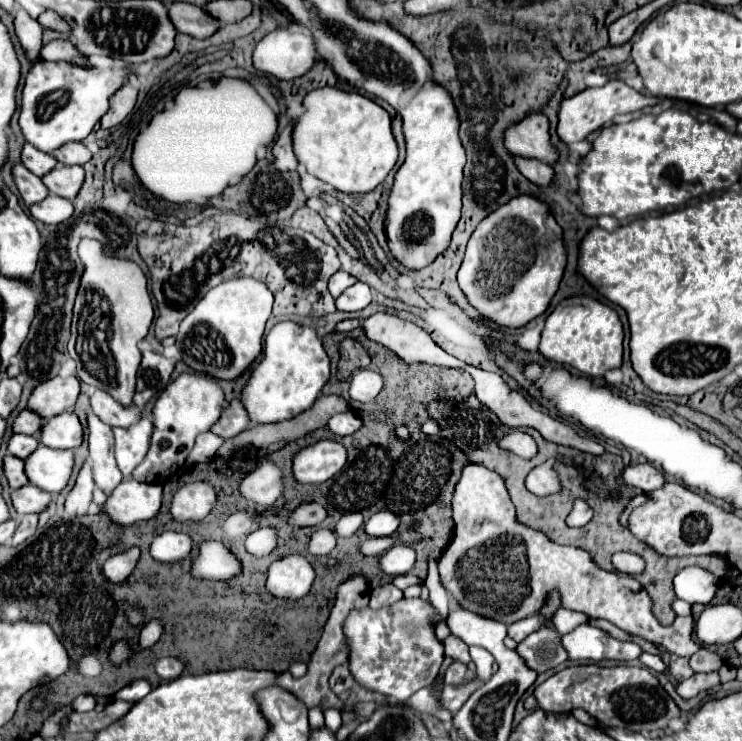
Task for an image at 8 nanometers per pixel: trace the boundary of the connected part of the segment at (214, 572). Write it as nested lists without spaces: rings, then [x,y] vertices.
[[[220,542],[200,544],[198,560],[194,562],[192,576],[204,580],[228,580],[240,572],[240,564],[230,550]]]

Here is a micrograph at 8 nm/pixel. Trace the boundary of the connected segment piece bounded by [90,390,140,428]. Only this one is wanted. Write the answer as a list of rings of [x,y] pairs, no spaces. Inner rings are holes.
[[[96,390],[90,398],[90,404],[92,404],[92,410],[94,414],[104,422],[104,424],[110,424],[110,426],[122,426],[122,428],[128,428],[130,424],[134,424],[136,420],[140,420],[140,412],[136,410],[136,406],[132,408],[122,408],[108,392],[104,390]]]

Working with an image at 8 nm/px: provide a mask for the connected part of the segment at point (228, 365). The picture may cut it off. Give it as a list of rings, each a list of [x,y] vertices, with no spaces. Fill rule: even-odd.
[[[252,278],[226,280],[212,288],[180,324],[176,348],[182,352],[182,362],[190,370],[212,378],[240,378],[262,356],[264,330],[272,312],[272,300],[272,292]]]

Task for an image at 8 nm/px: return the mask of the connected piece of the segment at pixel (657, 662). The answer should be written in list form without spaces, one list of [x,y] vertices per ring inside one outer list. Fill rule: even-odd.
[[[646,650],[640,654],[640,662],[642,662],[646,668],[654,670],[654,672],[664,672],[664,670],[666,670],[662,658],[656,656],[656,654],[650,654],[650,652],[646,652]]]

